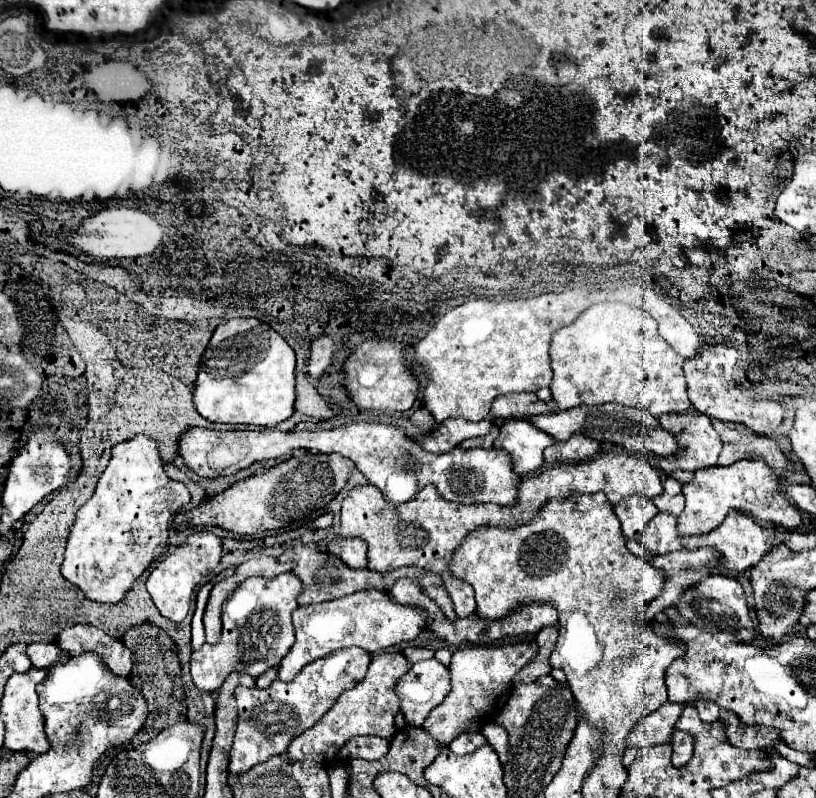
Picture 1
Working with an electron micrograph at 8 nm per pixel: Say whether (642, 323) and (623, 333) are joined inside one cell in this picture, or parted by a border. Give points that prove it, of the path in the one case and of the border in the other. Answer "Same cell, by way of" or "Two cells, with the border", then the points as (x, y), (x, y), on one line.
Same cell, by way of (632, 326)

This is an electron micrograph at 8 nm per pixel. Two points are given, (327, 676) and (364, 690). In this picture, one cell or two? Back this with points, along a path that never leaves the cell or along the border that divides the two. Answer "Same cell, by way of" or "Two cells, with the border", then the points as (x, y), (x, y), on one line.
Two cells, with the border (288, 746), (294, 738), (312, 728), (334, 706), (336, 700), (346, 690), (351, 690), (364, 678), (372, 657)

